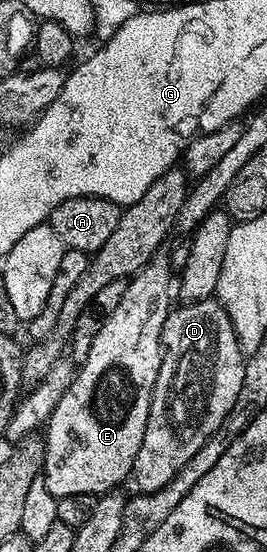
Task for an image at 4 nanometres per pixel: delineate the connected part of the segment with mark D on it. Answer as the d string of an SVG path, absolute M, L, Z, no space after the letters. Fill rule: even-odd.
M215 297L203 298L200 302L180 304L169 309L168 319L162 328L160 341L162 353L158 380L154 384L154 392L150 400L150 412L146 416L146 432L142 436L142 444L136 453L132 465L131 477L136 478L136 490L149 494L158 488L166 488L174 476L206 444L206 440L226 420L230 408L234 408L234 400L238 400L238 392L242 392L242 376L246 355L241 350L234 328L230 324L230 316L224 311L224 305Z

